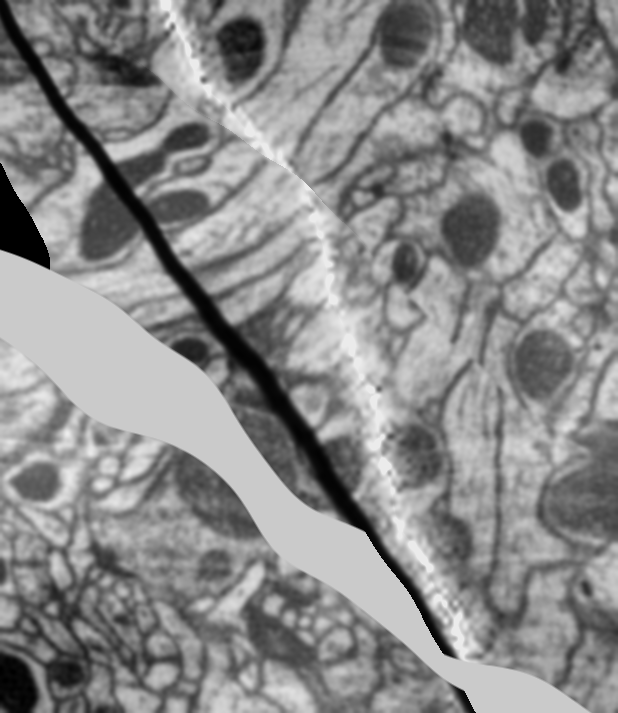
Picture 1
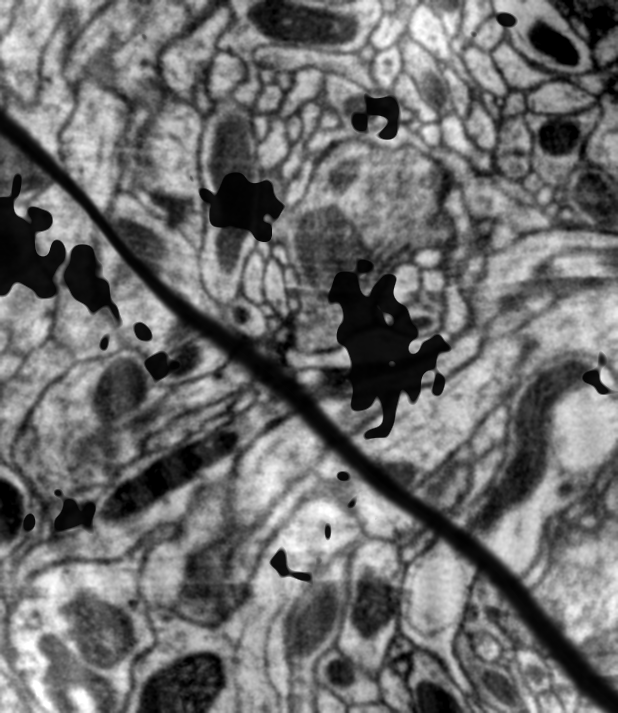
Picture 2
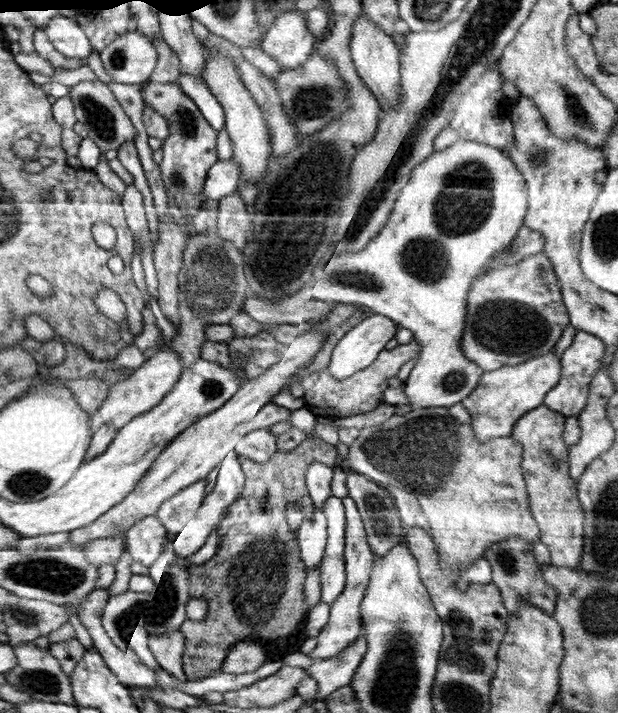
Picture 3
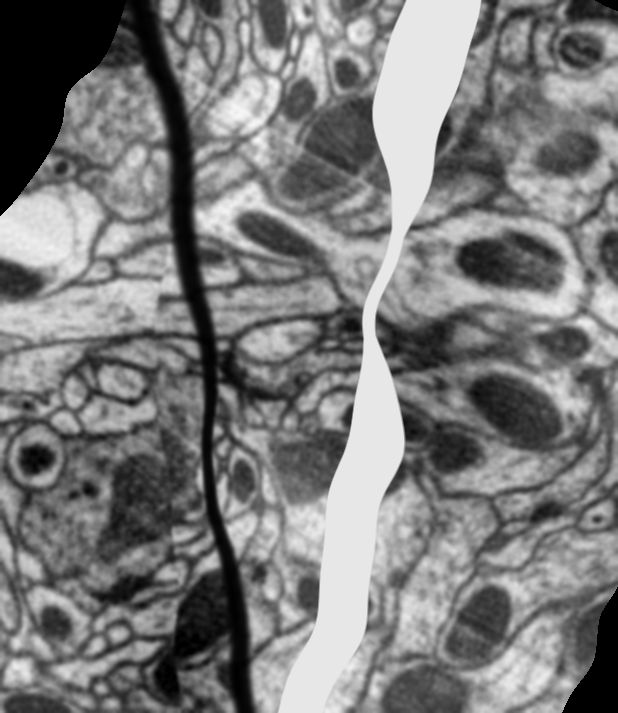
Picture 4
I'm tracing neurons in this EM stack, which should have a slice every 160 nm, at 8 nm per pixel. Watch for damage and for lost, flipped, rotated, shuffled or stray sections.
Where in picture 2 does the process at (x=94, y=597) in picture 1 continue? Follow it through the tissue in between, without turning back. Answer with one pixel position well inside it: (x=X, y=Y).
(x=461, y=96)

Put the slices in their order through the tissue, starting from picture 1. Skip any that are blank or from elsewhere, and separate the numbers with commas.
1, 2, 4, 3

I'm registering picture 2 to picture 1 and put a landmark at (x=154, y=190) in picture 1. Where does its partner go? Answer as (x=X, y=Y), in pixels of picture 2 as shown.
(x=460, y=511)

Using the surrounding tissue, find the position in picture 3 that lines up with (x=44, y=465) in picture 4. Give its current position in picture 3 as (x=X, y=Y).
(x=166, y=605)

